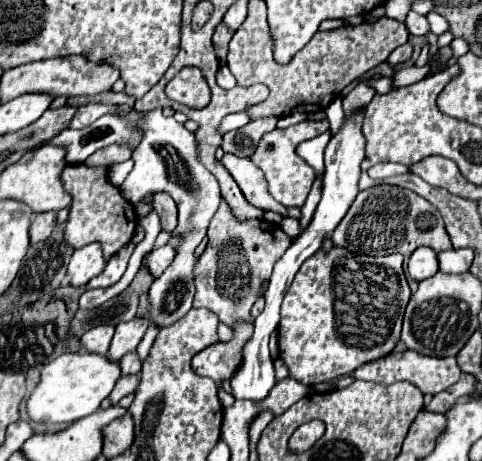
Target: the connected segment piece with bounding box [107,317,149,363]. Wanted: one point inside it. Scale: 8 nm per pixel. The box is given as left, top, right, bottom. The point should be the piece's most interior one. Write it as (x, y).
(127, 335)

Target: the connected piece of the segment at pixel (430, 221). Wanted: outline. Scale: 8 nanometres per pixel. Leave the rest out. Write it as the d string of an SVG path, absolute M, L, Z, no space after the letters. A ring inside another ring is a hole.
M377 185L361 191L343 221L333 231L331 239L335 247L343 247L363 255L401 253L409 257L417 247L423 245L431 247L435 253L453 249L439 211L417 193L391 185Z

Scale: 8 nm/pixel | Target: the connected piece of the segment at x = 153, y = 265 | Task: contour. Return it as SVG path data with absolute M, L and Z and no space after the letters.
M163 245L163 247L159 247L159 249L153 249L153 251L149 253L149 259L147 259L149 271L151 271L155 277L159 277L159 275L173 263L175 255L177 255L175 249L169 247L169 245Z

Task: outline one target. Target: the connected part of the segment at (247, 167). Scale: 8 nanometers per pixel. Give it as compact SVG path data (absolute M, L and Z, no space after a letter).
M225 153L221 163L231 173L231 177L237 181L237 185L243 191L243 195L247 197L247 201L251 201L255 207L261 207L263 211L277 211L283 217L287 215L287 209L269 195L267 181L265 181L261 169L255 167L249 159Z

